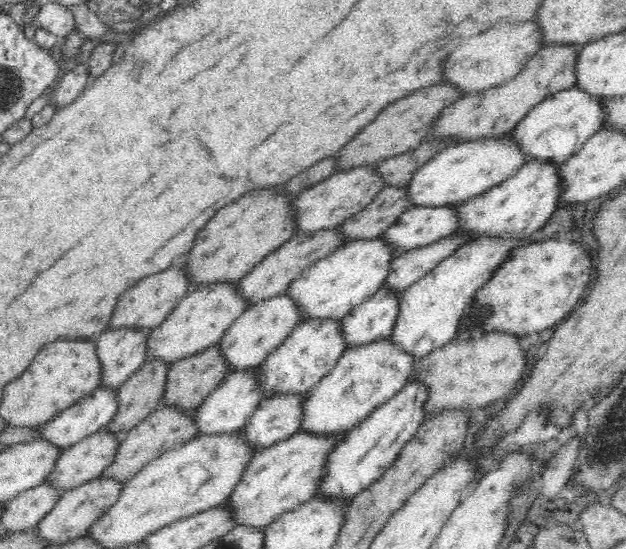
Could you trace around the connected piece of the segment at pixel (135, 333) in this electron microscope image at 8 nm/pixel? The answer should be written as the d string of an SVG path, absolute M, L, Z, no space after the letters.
M113 329L101 331L99 341L94 344L96 359L100 365L100 382L98 387L116 390L136 369L146 361L147 331L141 329Z

